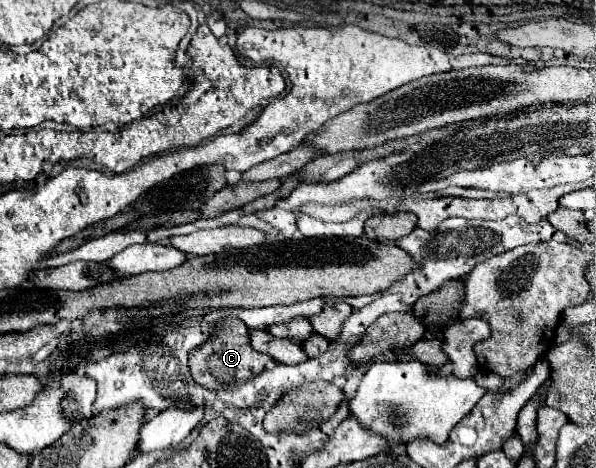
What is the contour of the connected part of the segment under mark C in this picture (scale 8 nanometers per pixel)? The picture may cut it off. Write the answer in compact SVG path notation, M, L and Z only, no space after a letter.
M239 319L219 321L217 331L211 335L211 339L205 345L201 345L199 349L191 351L191 355L189 355L189 367L191 367L193 379L203 389L209 389L209 391L223 391L223 389L241 387L255 375L259 375L267 367L269 361L271 361L269 355L263 355L251 347L249 329Z

